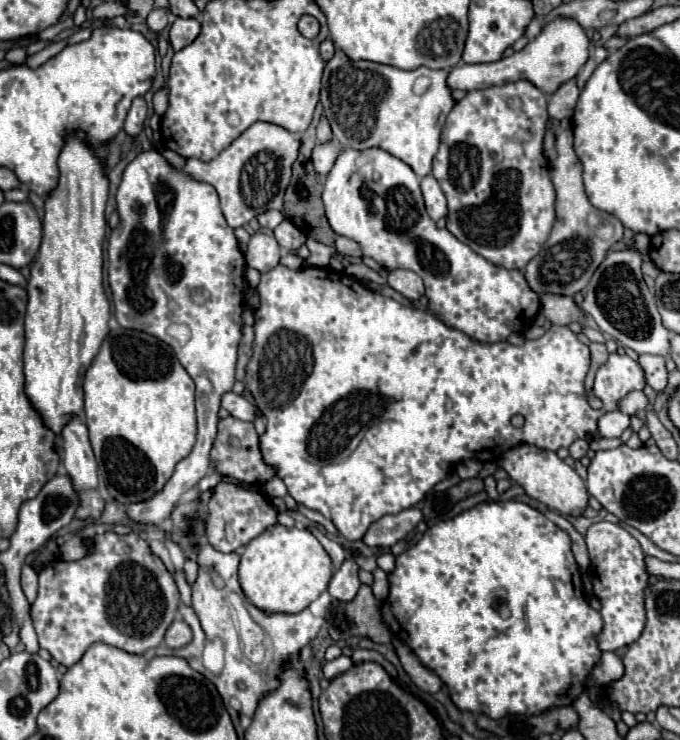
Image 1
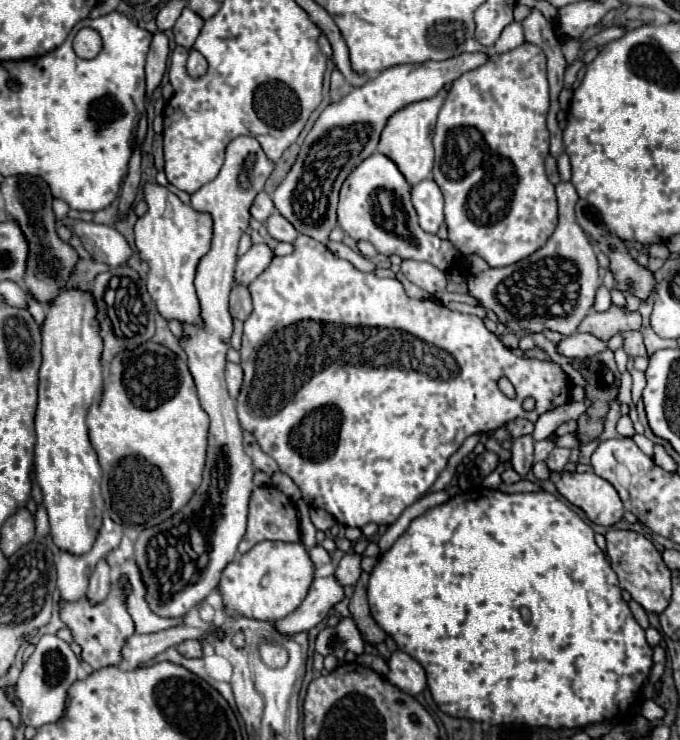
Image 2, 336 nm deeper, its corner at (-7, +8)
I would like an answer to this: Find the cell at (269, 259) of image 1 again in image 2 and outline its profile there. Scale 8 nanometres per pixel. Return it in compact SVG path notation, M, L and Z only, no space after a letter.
M254 244L242 258L238 258L234 280L240 284L250 284L256 276L260 276L272 262L274 252L268 244Z

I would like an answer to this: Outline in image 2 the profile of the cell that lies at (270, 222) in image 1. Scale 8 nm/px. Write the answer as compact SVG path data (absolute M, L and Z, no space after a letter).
M260 192L260 194L256 196L252 208L250 208L250 214L252 214L252 218L256 218L258 222L266 222L274 210L276 210L276 208L274 208L272 198L270 198L266 192Z

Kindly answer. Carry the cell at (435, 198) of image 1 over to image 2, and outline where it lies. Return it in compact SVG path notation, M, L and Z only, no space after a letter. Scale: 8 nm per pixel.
M422 180L412 188L412 204L418 212L420 226L432 234L444 222L444 198L434 180Z

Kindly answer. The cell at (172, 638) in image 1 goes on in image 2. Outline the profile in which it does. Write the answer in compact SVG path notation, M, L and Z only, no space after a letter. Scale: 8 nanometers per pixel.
M184 640L176 646L176 650L186 658L200 658L202 656L202 646L198 640Z

